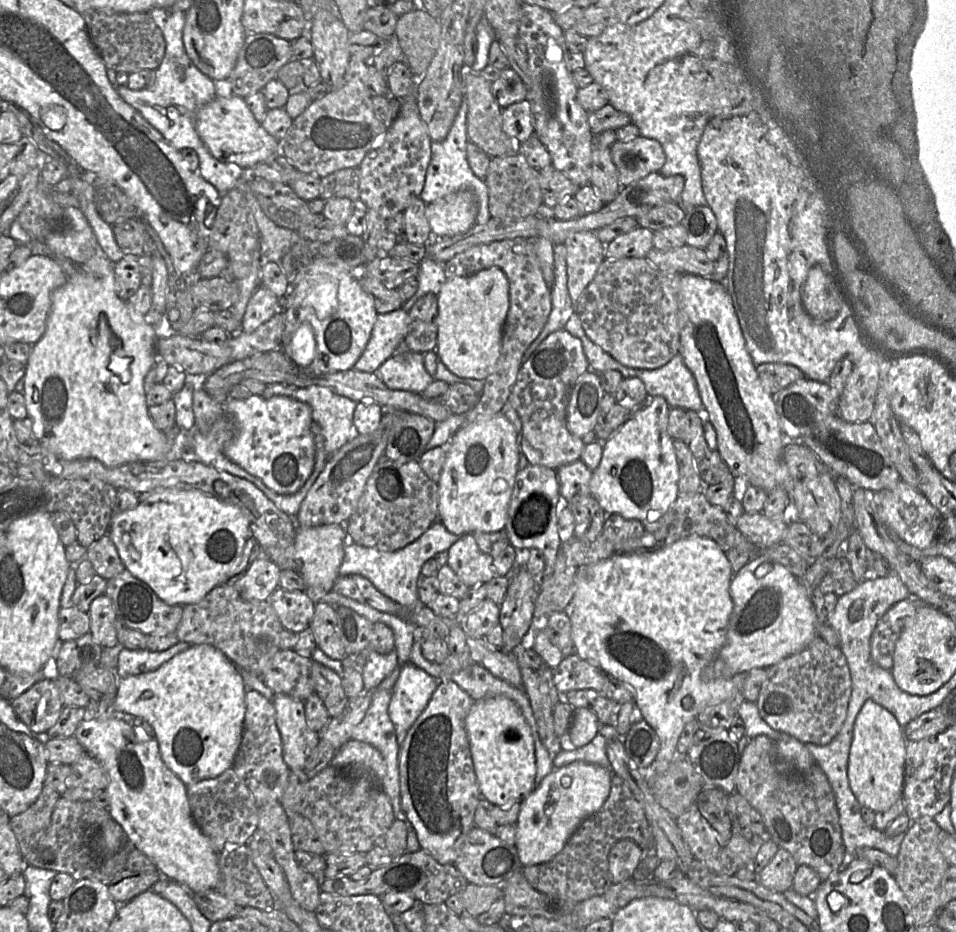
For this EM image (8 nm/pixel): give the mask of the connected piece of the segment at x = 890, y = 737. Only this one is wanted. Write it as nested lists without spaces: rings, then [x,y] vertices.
[[[871,699],[865,701],[855,719],[848,760],[849,784],[861,806],[880,812],[902,798],[907,741],[892,713]]]

